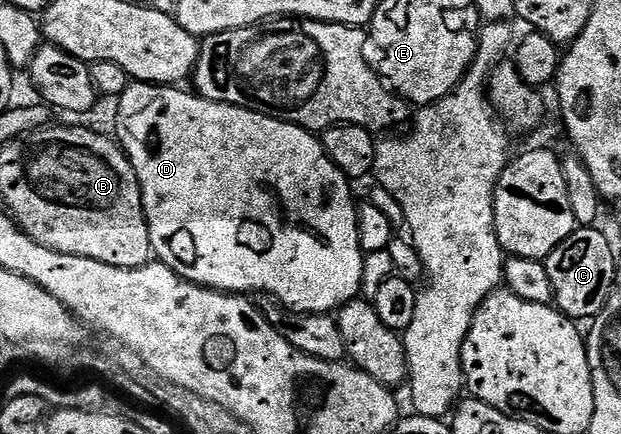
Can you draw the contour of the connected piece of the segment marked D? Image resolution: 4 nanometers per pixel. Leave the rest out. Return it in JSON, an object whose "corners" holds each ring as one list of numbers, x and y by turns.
{"corners":[[130,82,127,90,116,100,117,132,115,138,121,144,121,150,131,161,139,177,143,193,145,216,149,226,149,236,153,246,153,255,169,266,179,277,200,287,210,287,212,291,226,293,253,293,262,291,262,296,272,297,290,311,306,311,327,315,336,312,352,299,361,295,361,278,366,252,361,250,359,225,357,224,358,200,353,200,351,180,347,178,331,161,323,149,320,138,314,132,305,130,295,123,284,123,282,119,273,119,258,111,246,107,236,107,226,103,216,103,205,99,192,90,181,91,177,85,158,85,156,83]]}

